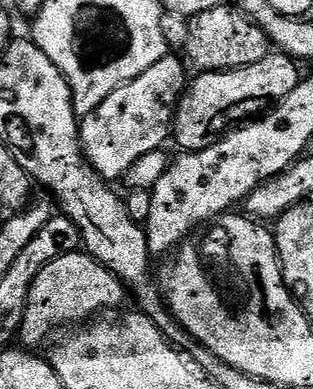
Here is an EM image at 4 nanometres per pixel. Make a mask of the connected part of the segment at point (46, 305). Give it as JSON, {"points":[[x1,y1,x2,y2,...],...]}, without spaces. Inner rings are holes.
{"points":[[87,252,58,256,58,260,50,260,32,281,28,307,20,325,19,341,25,347,40,348,36,346,42,345,63,326,72,326,75,322,87,323,101,312,115,311,112,310,115,306,123,304,124,294,126,298,126,287,118,276,114,276,114,272,106,269,97,258,91,258]]}

